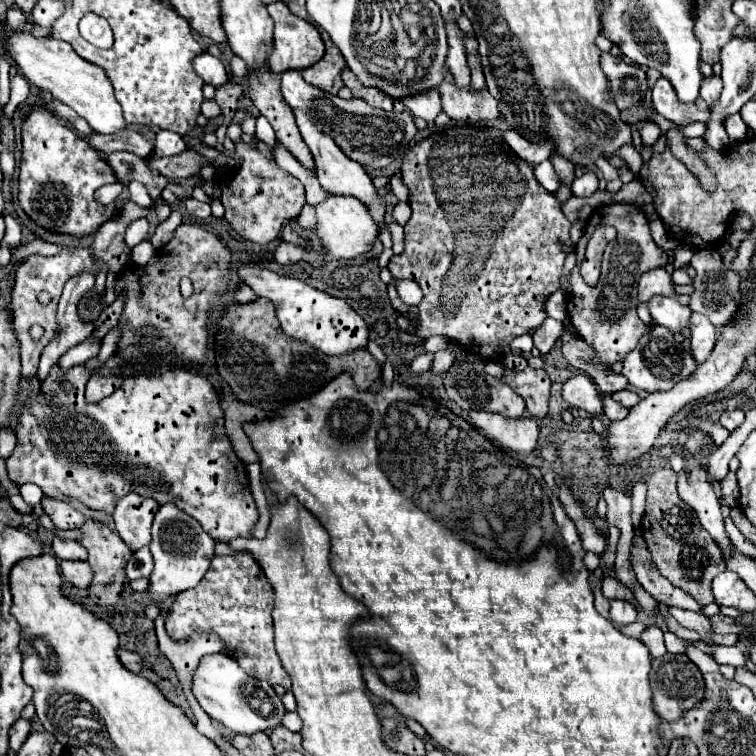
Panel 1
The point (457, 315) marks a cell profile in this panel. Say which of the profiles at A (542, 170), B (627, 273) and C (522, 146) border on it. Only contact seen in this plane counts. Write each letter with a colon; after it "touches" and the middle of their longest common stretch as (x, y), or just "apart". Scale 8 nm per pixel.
A: touches (539, 182)
B: touches (564, 303)
C: touches (513, 151)

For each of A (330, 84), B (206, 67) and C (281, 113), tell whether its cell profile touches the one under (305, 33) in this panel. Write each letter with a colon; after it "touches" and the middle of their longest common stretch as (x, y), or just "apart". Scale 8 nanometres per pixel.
A: touches (320, 58)
B: apart
C: touches (273, 73)

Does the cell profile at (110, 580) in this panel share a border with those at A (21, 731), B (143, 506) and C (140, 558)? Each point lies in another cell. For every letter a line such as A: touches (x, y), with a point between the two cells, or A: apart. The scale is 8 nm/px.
A: apart
B: touches (124, 542)
C: touches (126, 566)

